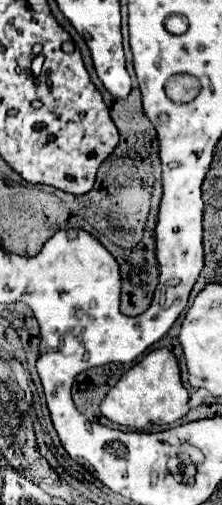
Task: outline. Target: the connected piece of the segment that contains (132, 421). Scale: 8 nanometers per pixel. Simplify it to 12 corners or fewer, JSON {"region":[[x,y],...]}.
{"region":[[145,354],[103,398],[101,414],[149,430],[189,412],[177,358]]}

